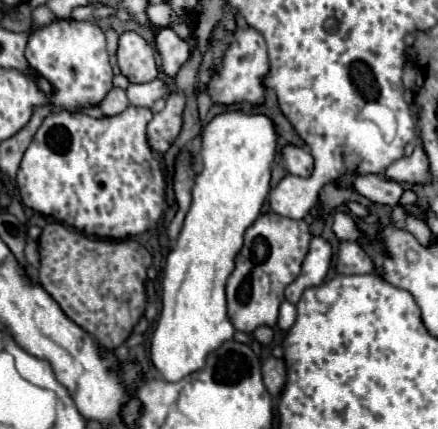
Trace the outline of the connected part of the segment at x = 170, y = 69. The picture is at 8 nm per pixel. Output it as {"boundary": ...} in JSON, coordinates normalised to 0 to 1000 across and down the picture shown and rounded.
{"boundary":[[[368,65],[354,84],[358,93],[358,121],[372,140],[372,168],[386,177],[400,177],[404,163],[427,145],[432,117],[436,117],[436,93],[422,98],[395,79],[390,65]]]}

